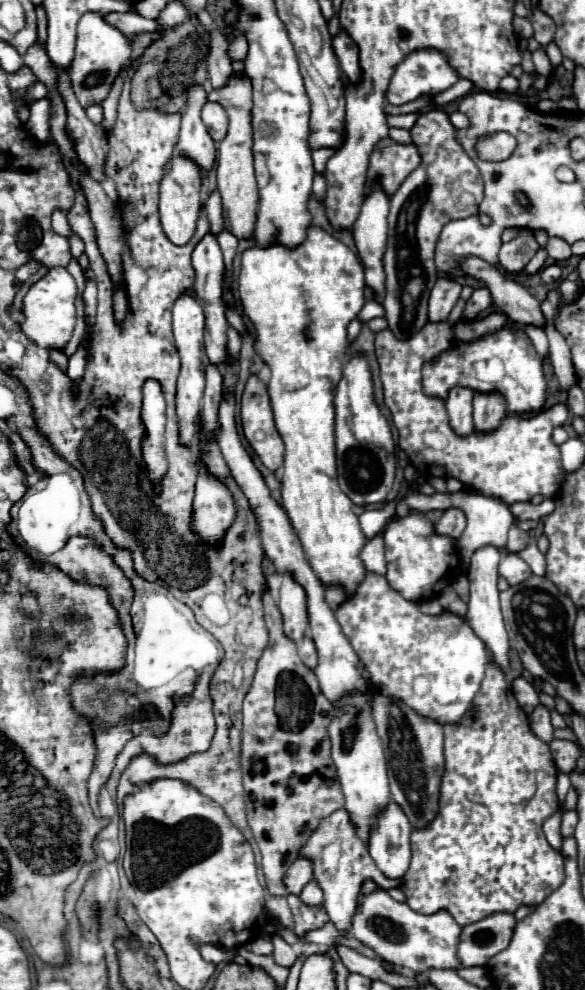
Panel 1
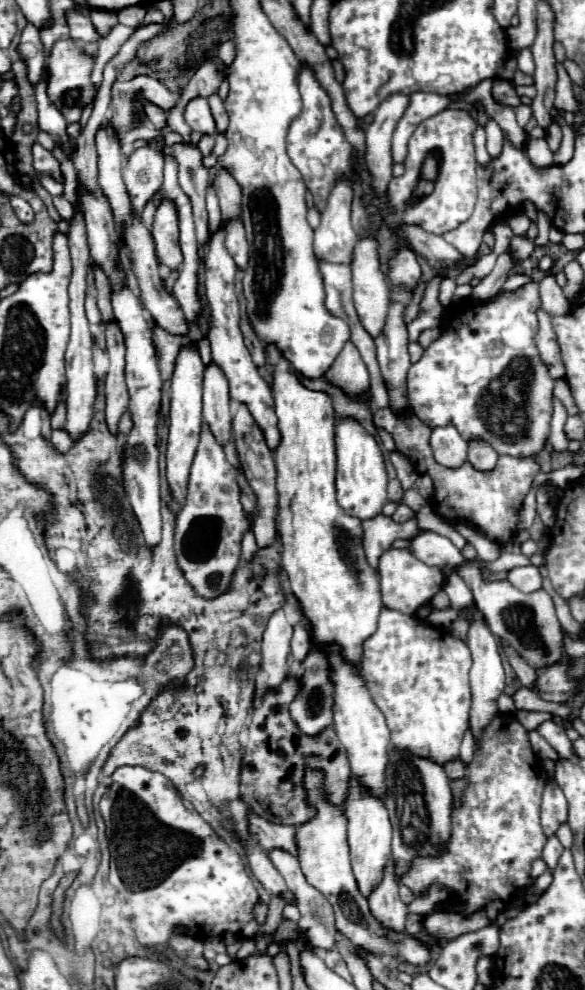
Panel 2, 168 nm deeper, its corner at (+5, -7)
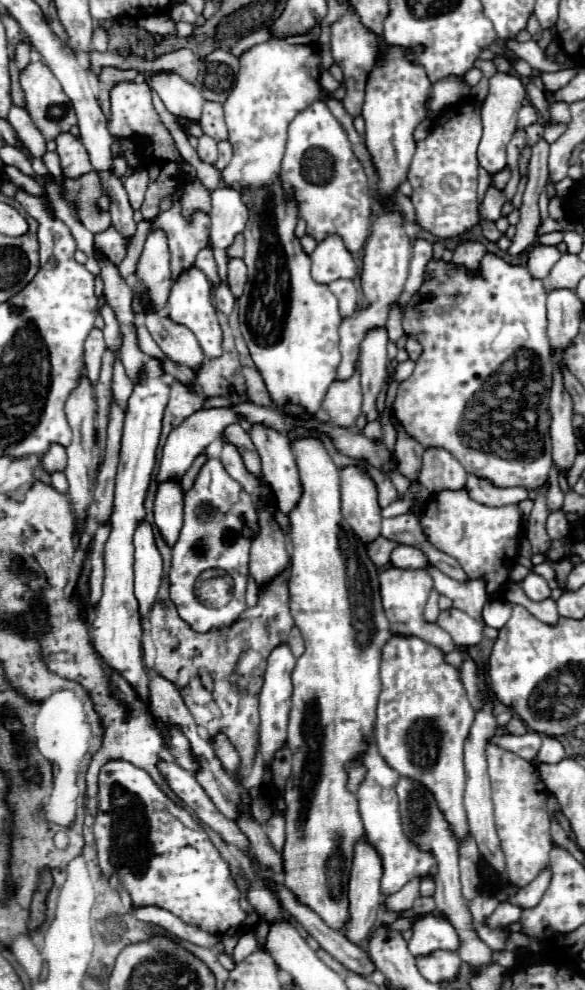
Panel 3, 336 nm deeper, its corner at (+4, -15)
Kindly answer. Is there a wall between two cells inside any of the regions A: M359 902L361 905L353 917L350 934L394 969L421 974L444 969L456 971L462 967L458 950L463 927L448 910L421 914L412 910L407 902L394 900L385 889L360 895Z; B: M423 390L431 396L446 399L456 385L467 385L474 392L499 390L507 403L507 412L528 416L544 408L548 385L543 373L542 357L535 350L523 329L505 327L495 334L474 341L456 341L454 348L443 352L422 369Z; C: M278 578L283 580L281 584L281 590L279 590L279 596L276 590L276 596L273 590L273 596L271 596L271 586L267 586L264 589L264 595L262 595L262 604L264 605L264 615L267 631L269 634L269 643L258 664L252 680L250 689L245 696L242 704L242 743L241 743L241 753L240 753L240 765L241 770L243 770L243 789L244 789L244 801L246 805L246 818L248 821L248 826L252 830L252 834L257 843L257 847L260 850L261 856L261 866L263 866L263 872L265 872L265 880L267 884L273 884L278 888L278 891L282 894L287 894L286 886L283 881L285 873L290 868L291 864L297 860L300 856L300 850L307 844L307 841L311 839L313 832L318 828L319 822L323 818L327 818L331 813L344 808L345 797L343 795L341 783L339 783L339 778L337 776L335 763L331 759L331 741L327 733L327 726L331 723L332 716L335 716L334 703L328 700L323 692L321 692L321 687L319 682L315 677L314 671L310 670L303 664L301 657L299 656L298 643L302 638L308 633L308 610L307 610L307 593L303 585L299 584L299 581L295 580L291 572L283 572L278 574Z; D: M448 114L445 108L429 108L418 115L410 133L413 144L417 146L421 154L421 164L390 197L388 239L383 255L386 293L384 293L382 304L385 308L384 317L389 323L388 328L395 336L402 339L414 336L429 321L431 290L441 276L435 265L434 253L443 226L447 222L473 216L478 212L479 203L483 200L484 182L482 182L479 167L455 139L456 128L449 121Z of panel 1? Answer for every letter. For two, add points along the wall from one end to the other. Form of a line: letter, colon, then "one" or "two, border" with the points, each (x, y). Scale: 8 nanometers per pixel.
A: one
B: one
C: two, border (276, 596), (275, 603), (282, 616), (283, 631), (297, 643)
D: one

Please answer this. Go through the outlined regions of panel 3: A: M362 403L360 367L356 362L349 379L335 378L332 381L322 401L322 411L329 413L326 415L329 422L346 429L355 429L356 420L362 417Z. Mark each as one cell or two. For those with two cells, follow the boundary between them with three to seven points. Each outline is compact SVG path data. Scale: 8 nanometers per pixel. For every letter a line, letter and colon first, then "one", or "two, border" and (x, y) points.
A: one

